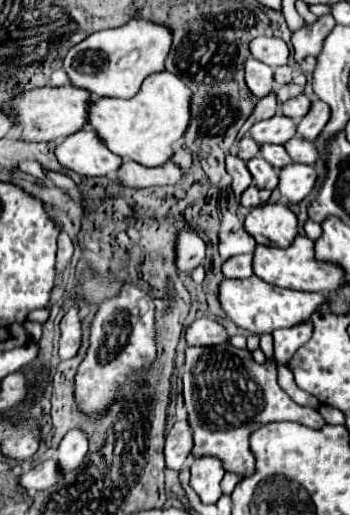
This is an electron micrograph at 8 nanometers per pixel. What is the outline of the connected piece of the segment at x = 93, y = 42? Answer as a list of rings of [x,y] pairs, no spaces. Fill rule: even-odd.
[[[134,16],[126,24],[90,34],[86,40],[68,50],[64,68],[74,86],[90,90],[94,96],[132,98],[138,94],[146,76],[164,70],[166,54],[170,54],[172,34],[168,26]]]

